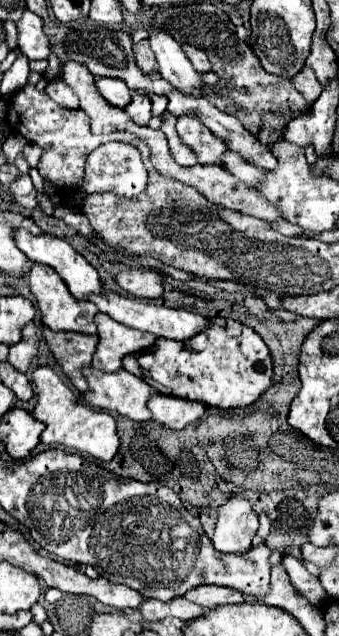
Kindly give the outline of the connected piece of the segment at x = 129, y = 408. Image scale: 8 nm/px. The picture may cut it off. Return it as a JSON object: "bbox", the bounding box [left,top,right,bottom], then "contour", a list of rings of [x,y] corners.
{"bbox":[84,368,156,422],"contour":[[[86,368],[86,380],[90,384],[90,392],[84,394],[84,400],[90,406],[98,410],[118,412],[136,422],[152,420],[146,404],[150,396],[156,394],[156,390],[142,378],[126,370],[108,374],[102,370]]]}

